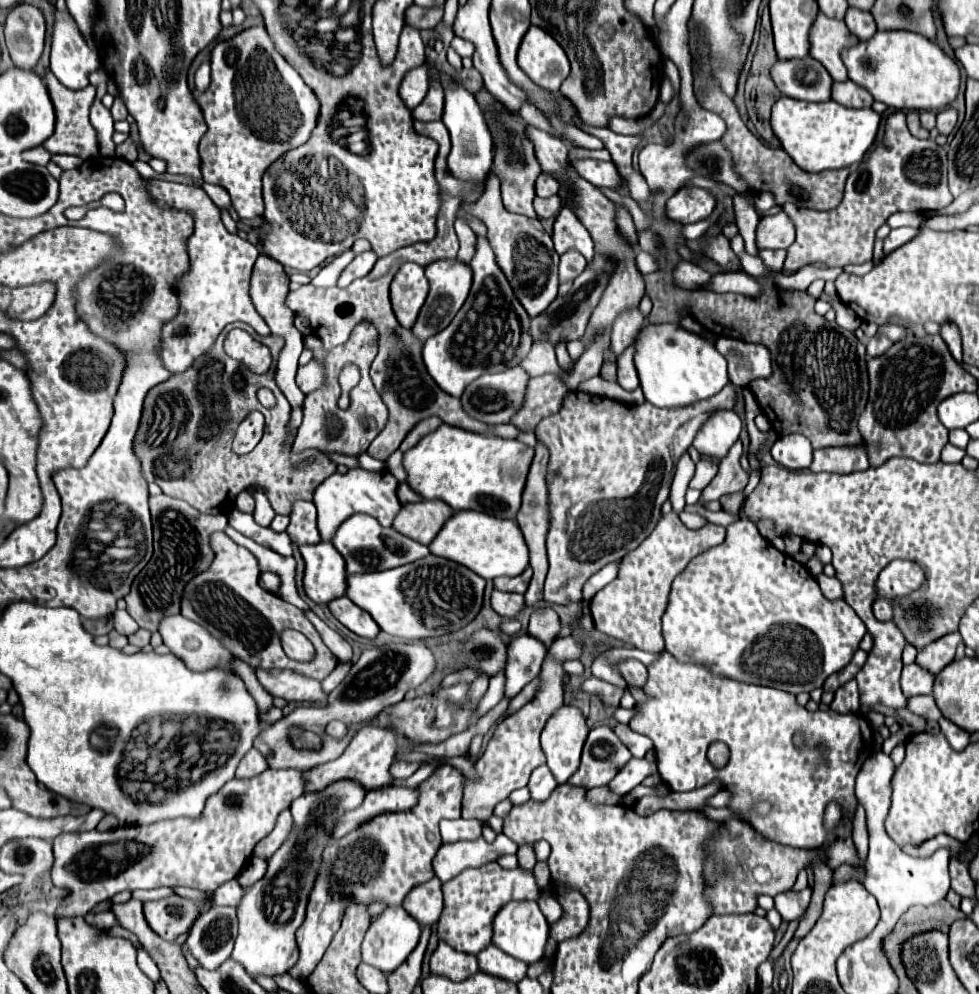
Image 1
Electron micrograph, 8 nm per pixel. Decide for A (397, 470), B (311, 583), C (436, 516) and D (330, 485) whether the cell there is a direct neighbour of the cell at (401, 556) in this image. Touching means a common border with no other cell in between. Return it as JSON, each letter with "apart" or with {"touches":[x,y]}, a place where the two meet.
{"A":"apart","B":{"touches":[341,556]},"C":{"touches":[408,536]},"D":{"touches":[360,513]}}

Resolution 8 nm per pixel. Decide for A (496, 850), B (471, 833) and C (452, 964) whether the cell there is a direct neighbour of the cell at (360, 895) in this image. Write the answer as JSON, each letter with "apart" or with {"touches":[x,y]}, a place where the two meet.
{"A":{"touches":[432,860]},"B":{"touches":[439,826]},"C":"apart"}

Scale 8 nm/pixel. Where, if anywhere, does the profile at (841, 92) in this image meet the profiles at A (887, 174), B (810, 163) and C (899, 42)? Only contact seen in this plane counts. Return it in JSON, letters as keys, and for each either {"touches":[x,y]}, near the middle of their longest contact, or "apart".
{"A":"apart","B":{"touches":[849,107]},"C":{"touches":[863,88]}}

